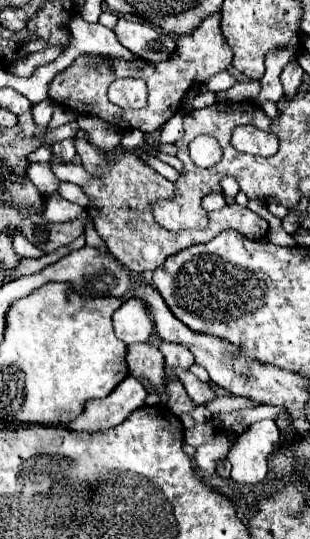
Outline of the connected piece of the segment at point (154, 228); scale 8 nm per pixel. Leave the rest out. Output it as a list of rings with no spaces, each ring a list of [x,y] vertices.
[[[74,138],[76,142],[76,152],[84,160],[84,168],[90,172],[100,172],[102,176],[86,184],[84,194],[90,198],[88,204],[88,214],[94,220],[98,236],[106,242],[110,254],[114,254],[128,270],[132,272],[146,272],[146,270],[156,270],[168,256],[174,252],[180,252],[182,248],[202,244],[218,236],[220,232],[232,228],[238,230],[242,236],[250,240],[260,240],[268,234],[268,222],[254,214],[252,210],[240,208],[238,204],[234,206],[224,206],[218,212],[210,212],[210,224],[204,230],[180,230],[180,232],[168,232],[160,224],[154,222],[150,214],[150,204],[160,200],[160,198],[170,198],[174,196],[174,184],[168,182],[164,176],[160,176],[154,168],[150,168],[144,160],[134,156],[132,152],[122,152],[114,164],[104,166],[102,162],[102,152],[86,142],[84,138]]]

